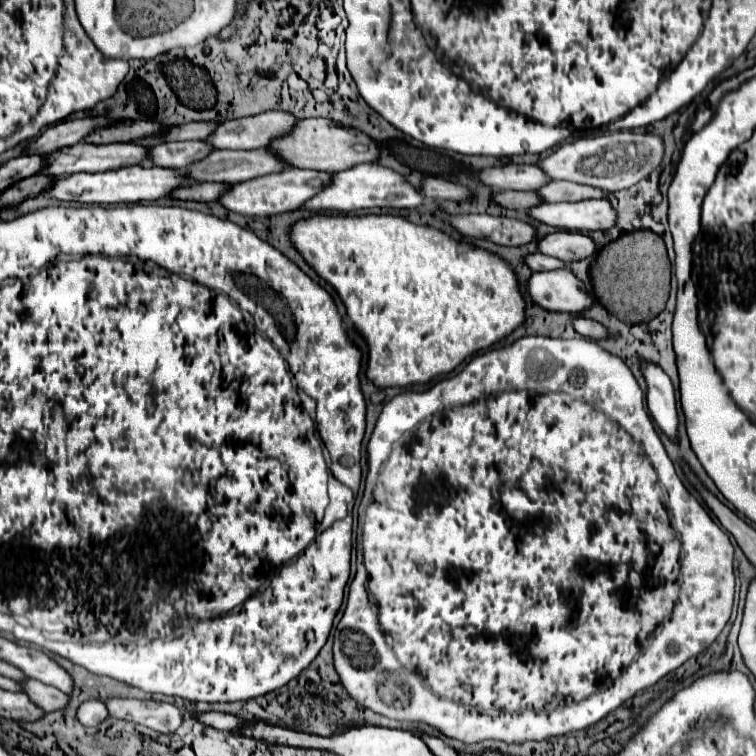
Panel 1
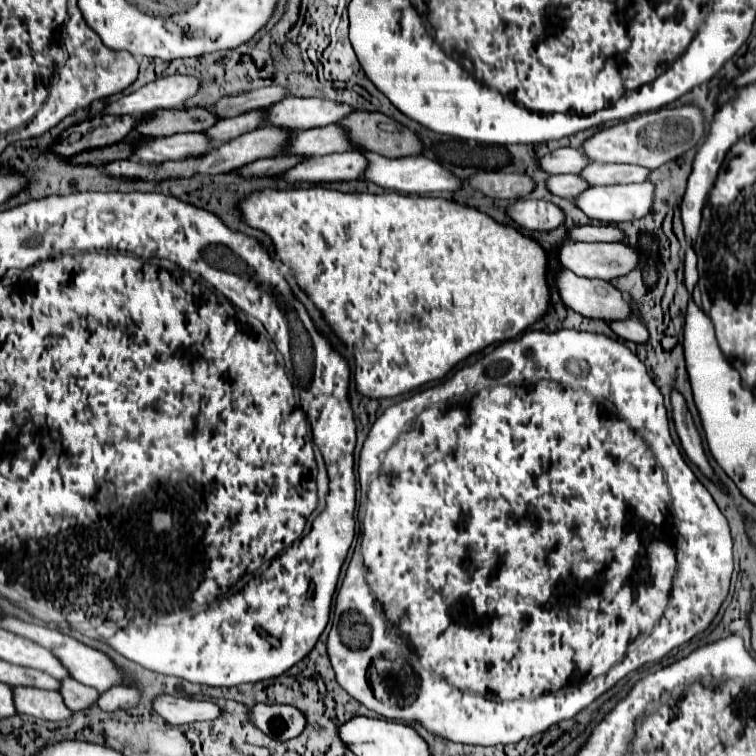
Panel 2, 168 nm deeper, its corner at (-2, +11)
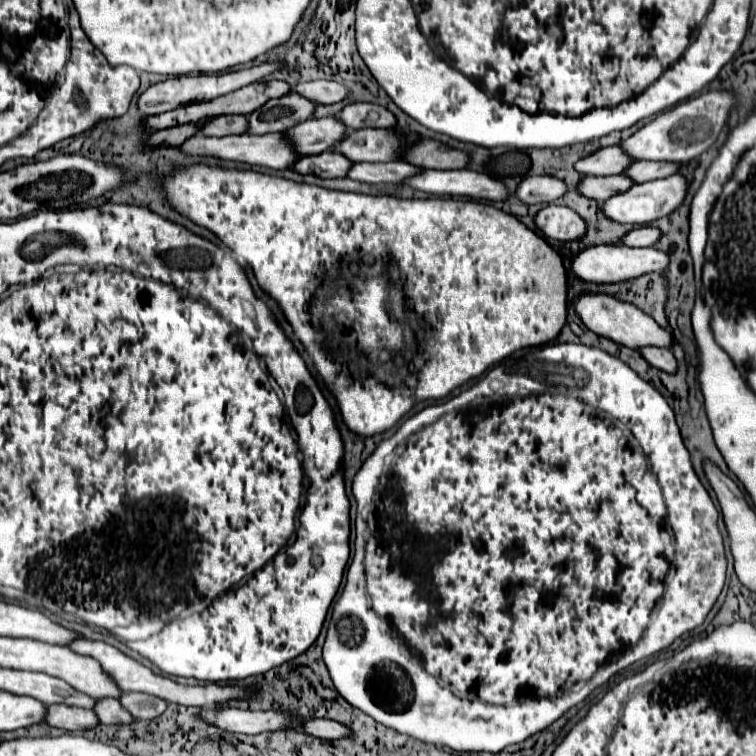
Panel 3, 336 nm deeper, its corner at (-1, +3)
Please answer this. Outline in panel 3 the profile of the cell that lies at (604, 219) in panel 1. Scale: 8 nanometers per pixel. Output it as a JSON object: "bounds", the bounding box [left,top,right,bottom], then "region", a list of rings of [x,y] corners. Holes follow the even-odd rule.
{"bounds":[602,175,686,225],"region":[[[670,175],[666,179],[656,179],[640,185],[632,185],[626,193],[618,193],[602,203],[604,217],[616,221],[616,223],[630,223],[630,225],[648,225],[660,217],[670,215],[686,195],[686,179],[682,175]]]}

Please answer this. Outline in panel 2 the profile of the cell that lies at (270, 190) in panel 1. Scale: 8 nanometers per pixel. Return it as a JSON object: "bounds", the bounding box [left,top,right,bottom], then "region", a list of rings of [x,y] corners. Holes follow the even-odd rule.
{"bounds":[283,151,367,183],"region":[[[359,151],[333,153],[323,157],[309,157],[295,165],[283,177],[287,181],[309,181],[309,183],[331,183],[331,181],[353,181],[363,177],[367,159]]]}

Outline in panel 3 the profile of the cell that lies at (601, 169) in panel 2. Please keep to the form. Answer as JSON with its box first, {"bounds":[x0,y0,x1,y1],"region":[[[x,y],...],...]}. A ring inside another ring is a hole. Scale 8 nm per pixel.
{"bounds":[622,161,678,183],"region":[[[636,161],[622,175],[630,177],[630,181],[634,181],[634,183],[646,183],[646,181],[670,177],[676,171],[678,171],[676,163],[666,163],[666,161]]]}

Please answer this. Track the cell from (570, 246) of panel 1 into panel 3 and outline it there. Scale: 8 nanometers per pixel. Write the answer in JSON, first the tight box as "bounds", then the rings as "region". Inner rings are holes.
{"bounds":[620,227,660,247],"region":[[[640,227],[640,229],[632,229],[630,233],[626,233],[620,243],[626,247],[652,247],[660,237],[660,231],[654,227]]]}

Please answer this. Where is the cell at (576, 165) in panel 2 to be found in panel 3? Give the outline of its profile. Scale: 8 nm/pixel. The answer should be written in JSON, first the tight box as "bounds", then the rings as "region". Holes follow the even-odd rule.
{"bounds":[574,147,630,175],"region":[[[604,147],[596,153],[580,159],[574,169],[582,175],[618,175],[630,165],[630,159],[626,153],[622,153],[620,147]]]}

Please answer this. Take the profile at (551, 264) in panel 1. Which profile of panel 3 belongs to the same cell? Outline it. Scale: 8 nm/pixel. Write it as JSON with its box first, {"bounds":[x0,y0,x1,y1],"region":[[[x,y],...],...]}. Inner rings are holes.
{"bounds":[572,245,668,283],"region":[[[596,245],[580,251],[572,261],[572,271],[576,277],[588,283],[622,283],[646,273],[662,273],[668,267],[668,255],[654,247],[632,249],[624,245]]]}

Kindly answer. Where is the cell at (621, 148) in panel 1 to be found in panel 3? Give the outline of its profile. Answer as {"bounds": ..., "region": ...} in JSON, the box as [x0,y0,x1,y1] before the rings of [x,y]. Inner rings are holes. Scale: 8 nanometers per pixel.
{"bounds":[620,91,734,163],"region":[[[708,91],[700,97],[692,97],[676,107],[660,113],[654,121],[646,123],[638,129],[632,137],[624,139],[620,145],[630,153],[632,161],[674,161],[674,163],[688,163],[700,153],[704,153],[716,139],[720,129],[734,107],[734,97],[726,91]]]}

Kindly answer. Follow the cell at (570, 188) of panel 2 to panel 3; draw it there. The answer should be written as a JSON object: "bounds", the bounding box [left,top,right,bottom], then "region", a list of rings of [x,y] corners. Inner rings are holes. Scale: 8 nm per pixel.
{"bounds":[576,175,634,203],"region":[[[608,175],[608,177],[582,177],[576,191],[586,197],[586,199],[594,199],[598,203],[606,201],[610,195],[622,193],[626,189],[630,189],[634,183],[624,177],[624,175]]]}

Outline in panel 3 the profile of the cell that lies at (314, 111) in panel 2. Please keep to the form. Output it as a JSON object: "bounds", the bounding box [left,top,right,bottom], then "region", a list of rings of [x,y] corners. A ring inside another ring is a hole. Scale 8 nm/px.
{"bounds":[338,103,396,129],"region":[[[348,103],[340,113],[338,121],[346,121],[350,129],[364,129],[364,127],[394,127],[396,119],[390,111],[374,103]]]}

